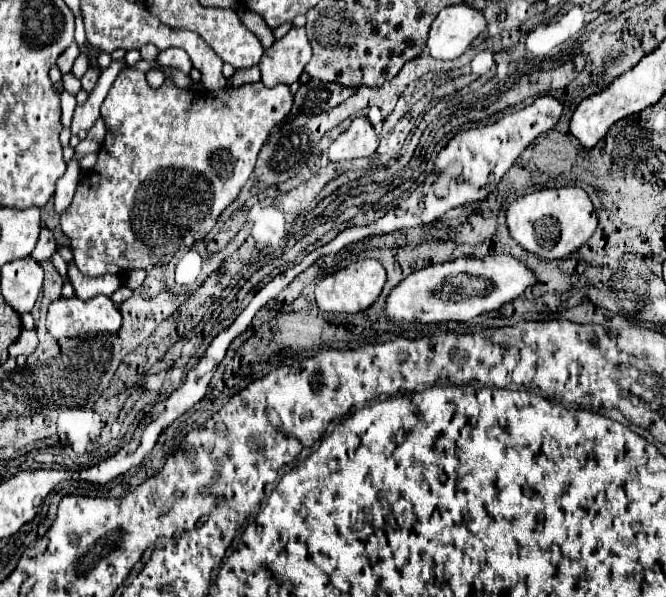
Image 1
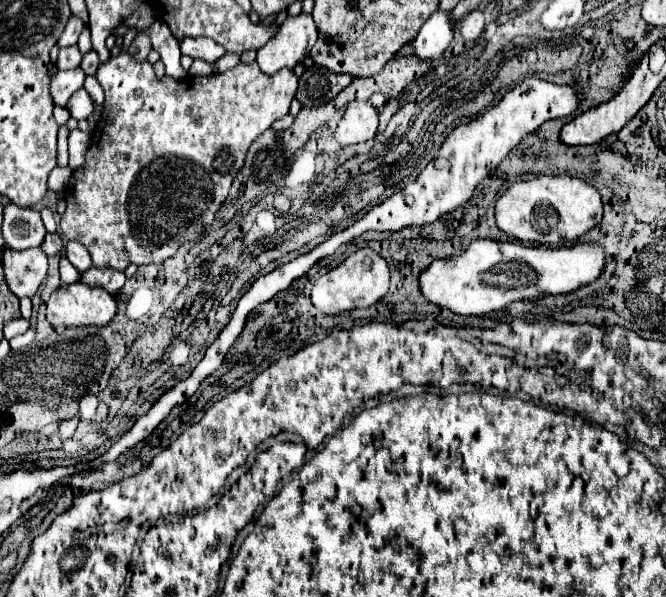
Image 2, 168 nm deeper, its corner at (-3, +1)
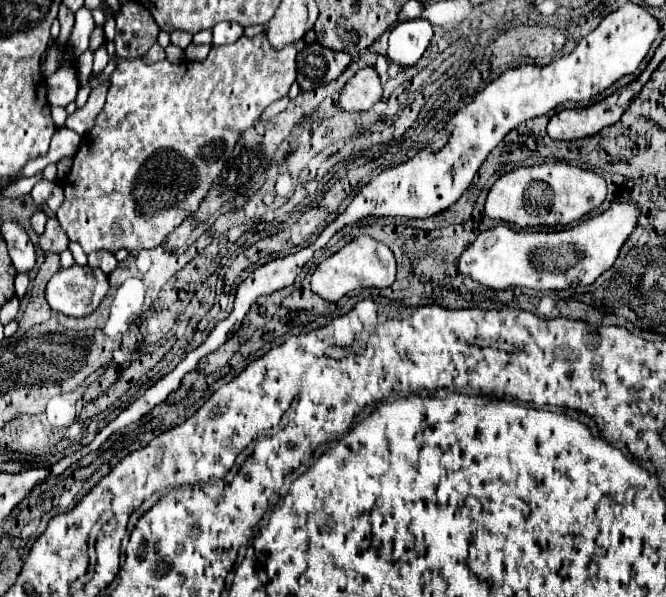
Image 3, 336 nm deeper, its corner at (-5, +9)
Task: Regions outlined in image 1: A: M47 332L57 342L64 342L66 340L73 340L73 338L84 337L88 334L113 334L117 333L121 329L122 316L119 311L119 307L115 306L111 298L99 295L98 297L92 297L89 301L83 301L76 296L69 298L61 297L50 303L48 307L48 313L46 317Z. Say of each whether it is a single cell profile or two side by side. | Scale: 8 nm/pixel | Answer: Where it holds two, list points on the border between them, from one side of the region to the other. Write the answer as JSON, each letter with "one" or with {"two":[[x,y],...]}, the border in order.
{"A":"one"}

